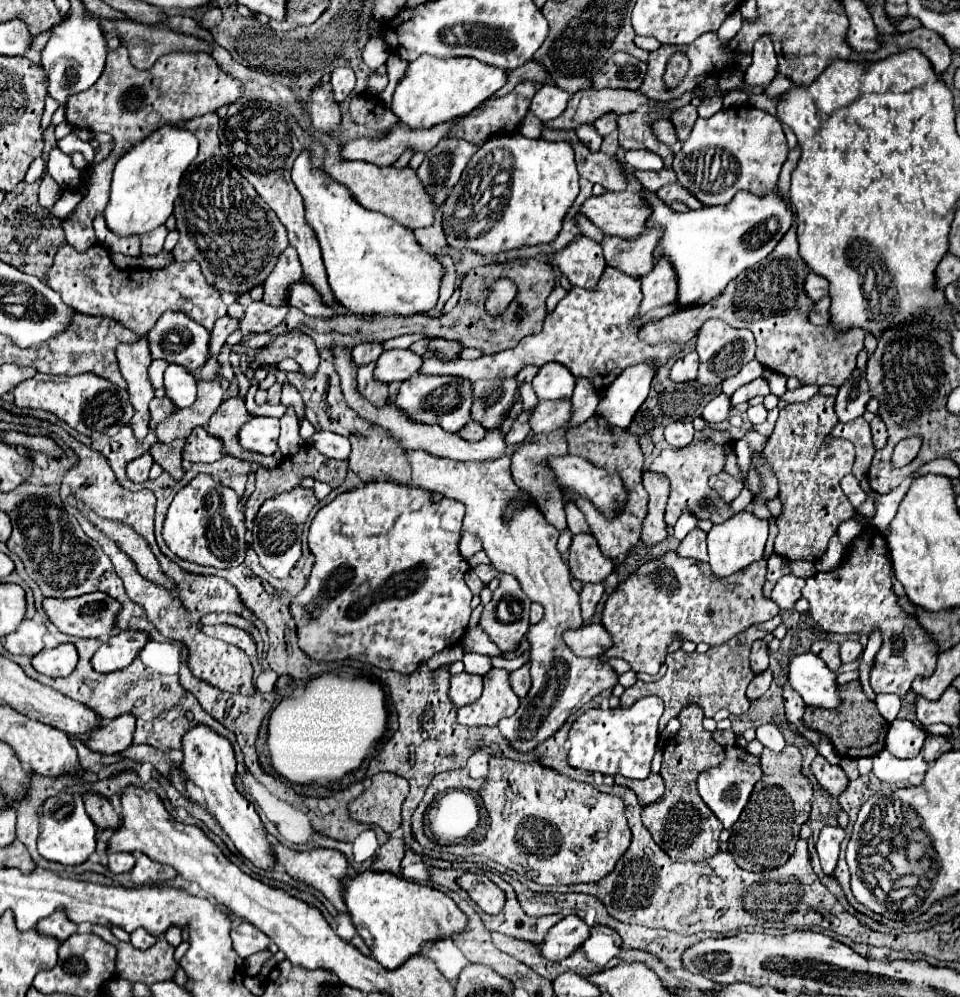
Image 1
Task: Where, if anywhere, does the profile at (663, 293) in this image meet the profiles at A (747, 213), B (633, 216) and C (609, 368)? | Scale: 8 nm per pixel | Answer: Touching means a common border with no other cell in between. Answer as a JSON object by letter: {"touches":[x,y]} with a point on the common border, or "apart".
{"A":{"touches":[675,274]},"B":"apart","C":{"touches":[640,302]}}

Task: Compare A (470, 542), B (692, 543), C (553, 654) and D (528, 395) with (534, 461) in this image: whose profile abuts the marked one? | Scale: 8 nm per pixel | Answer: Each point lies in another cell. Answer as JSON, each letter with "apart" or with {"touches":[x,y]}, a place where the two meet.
{"A":"apart","B":"apart","C":{"touches":[546,519]},"D":"apart"}

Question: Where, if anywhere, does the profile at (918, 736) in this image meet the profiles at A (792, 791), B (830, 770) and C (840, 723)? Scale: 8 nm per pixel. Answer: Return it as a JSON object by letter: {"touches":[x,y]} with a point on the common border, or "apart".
{"A":"apart","B":"apart","C":{"touches":[885,735]}}

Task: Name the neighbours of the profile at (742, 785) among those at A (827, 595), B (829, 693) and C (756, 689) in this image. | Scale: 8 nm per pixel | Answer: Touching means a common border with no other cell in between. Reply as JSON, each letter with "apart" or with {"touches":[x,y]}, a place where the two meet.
{"A":"apart","B":"apart","C":"apart"}

